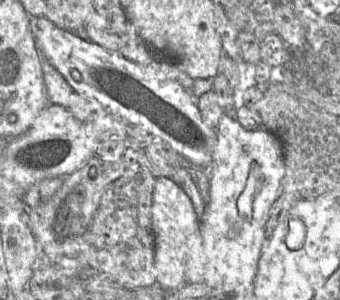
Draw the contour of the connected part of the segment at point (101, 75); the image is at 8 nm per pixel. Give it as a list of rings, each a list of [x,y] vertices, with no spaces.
[[[46,16],[31,17],[31,29],[40,54],[47,59],[78,93],[96,99],[102,106],[122,118],[129,126],[142,128],[168,143],[176,152],[198,167],[209,167],[217,141],[216,129],[207,126],[196,99],[175,79],[175,66],[168,60],[135,63],[97,43],[80,38],[75,32],[62,29]]]

